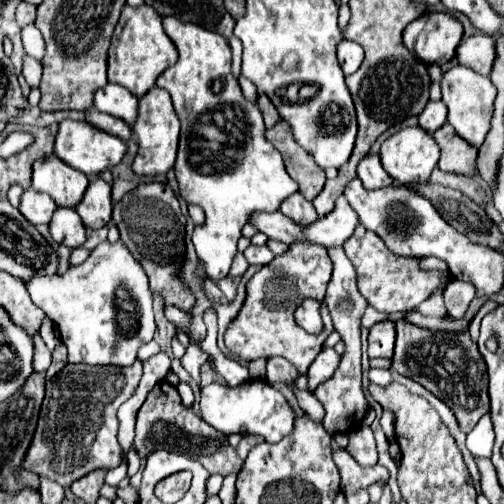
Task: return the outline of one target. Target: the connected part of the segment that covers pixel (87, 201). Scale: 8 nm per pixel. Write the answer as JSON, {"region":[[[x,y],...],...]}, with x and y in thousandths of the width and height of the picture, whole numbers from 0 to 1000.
{"region":[[[202,353],[183,357],[175,381],[167,385],[167,397],[151,409],[151,421],[159,425],[171,452],[183,456],[206,452],[218,440],[218,425],[222,425],[218,365],[210,365]]]}

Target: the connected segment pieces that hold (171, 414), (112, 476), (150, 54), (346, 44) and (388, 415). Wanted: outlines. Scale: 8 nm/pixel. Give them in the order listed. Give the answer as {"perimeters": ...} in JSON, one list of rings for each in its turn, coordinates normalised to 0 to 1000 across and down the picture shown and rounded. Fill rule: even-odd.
{"perimeters":[[[[329,754],[313,758],[298,774],[290,798],[282,802],[274,817],[274,837],[270,837],[266,889],[274,905],[294,905],[298,897],[310,893],[310,885],[313,893],[345,893],[353,901],[393,913],[417,940],[452,944],[460,937],[480,933],[480,913],[468,905],[468,897],[452,881],[452,865],[421,849],[417,841],[409,841],[381,810],[369,810],[361,802],[353,774],[337,766]]],[[[246,917],[242,925],[230,925],[230,929],[222,929],[222,933],[214,933],[214,940],[210,940],[210,960],[234,964],[238,952],[250,948],[250,929],[254,929],[254,917]]],[[[290,8],[278,16],[246,12],[246,24],[222,71],[222,91],[214,99],[214,159],[250,171],[270,194],[282,194],[310,167],[310,155],[349,119],[349,91],[325,63],[317,28],[310,28]]],[[[679,79],[671,87],[671,119],[675,119],[683,151],[694,151],[714,135],[714,127],[722,119],[722,99],[714,95],[714,87],[706,87],[698,79]]],[[[762,813],[756,829],[754,829],[754,843],[770,871],[780,871],[784,863],[784,825],[780,817],[770,813]]]]}

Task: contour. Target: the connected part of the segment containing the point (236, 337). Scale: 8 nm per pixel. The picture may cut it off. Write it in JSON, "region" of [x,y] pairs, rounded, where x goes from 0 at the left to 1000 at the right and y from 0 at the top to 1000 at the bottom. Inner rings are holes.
{"region":[[[613,478],[583,482],[573,488],[565,504],[548,508],[536,524],[520,528],[520,540],[496,552],[488,567],[488,599],[472,623],[472,631],[456,643],[448,659],[448,690],[480,710],[480,714],[508,714],[508,710],[540,710],[563,706],[575,714],[595,742],[611,738],[611,726],[635,702],[643,675],[659,663],[659,635],[647,607],[635,607],[635,627],[643,651],[635,663],[603,659],[587,635],[583,615],[595,607],[603,591],[619,591],[639,599],[647,587],[647,567],[659,548],[659,516],[641,488],[613,490]]]}

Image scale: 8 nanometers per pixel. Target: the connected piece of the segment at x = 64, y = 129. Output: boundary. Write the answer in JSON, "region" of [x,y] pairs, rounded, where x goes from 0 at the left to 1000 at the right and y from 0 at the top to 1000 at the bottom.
{"region":[[[147,238],[119,242],[119,258],[111,270],[111,310],[127,317],[135,329],[167,341],[175,353],[187,353],[198,341],[234,329],[246,306],[250,306],[250,282],[238,278],[234,270],[198,262],[194,254],[183,254],[183,246],[175,242],[147,242]]]}

